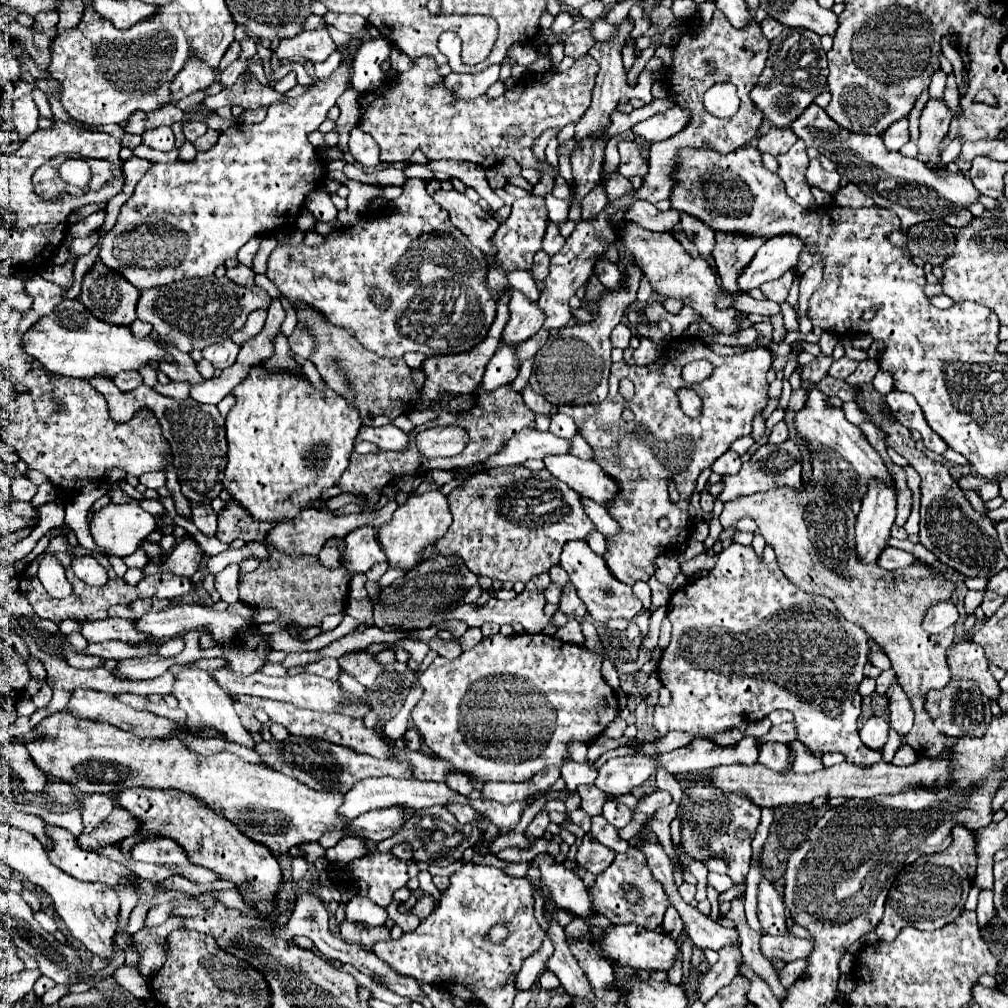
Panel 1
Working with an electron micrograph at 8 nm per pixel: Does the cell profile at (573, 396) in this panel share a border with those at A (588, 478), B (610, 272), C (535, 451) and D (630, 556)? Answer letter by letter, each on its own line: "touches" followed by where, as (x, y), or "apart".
A: apart
B: touches (621, 287)
C: apart
D: touches (591, 404)

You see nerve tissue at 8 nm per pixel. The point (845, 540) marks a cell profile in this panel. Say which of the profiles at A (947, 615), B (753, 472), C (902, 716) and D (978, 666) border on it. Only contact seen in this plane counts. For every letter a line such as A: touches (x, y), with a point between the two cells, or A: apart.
A: touches (936, 603)
B: touches (765, 490)
C: touches (910, 705)
D: touches (947, 663)

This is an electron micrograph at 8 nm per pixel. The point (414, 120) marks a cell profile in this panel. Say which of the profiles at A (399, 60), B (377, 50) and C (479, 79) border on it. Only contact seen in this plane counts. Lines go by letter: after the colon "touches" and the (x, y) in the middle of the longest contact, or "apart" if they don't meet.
A: touches (408, 69)
B: touches (374, 90)
C: touches (455, 95)

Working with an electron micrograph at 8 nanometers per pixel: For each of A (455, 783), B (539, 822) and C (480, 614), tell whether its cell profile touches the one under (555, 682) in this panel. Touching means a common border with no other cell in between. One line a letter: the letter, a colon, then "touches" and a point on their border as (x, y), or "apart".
A: touches (463, 773)
B: apart
C: touches (534, 633)

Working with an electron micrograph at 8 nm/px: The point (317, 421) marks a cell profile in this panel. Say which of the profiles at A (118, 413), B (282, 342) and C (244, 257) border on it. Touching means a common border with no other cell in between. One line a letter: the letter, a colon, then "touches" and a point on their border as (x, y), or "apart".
A: touches (226, 454)
B: touches (279, 372)
C: apart

